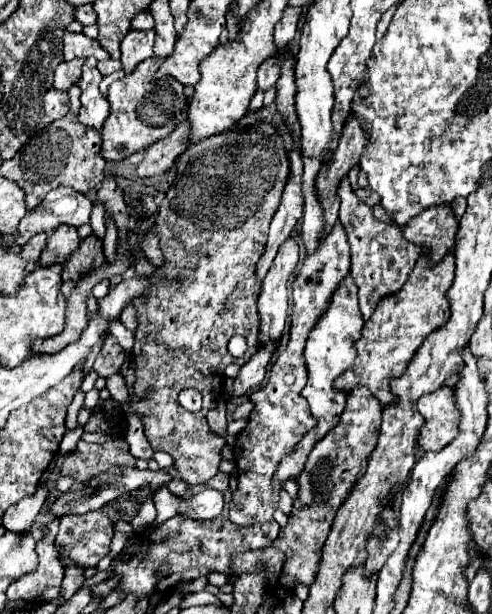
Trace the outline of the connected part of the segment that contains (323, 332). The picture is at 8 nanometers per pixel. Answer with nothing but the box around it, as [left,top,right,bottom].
[274,276,364,492]

